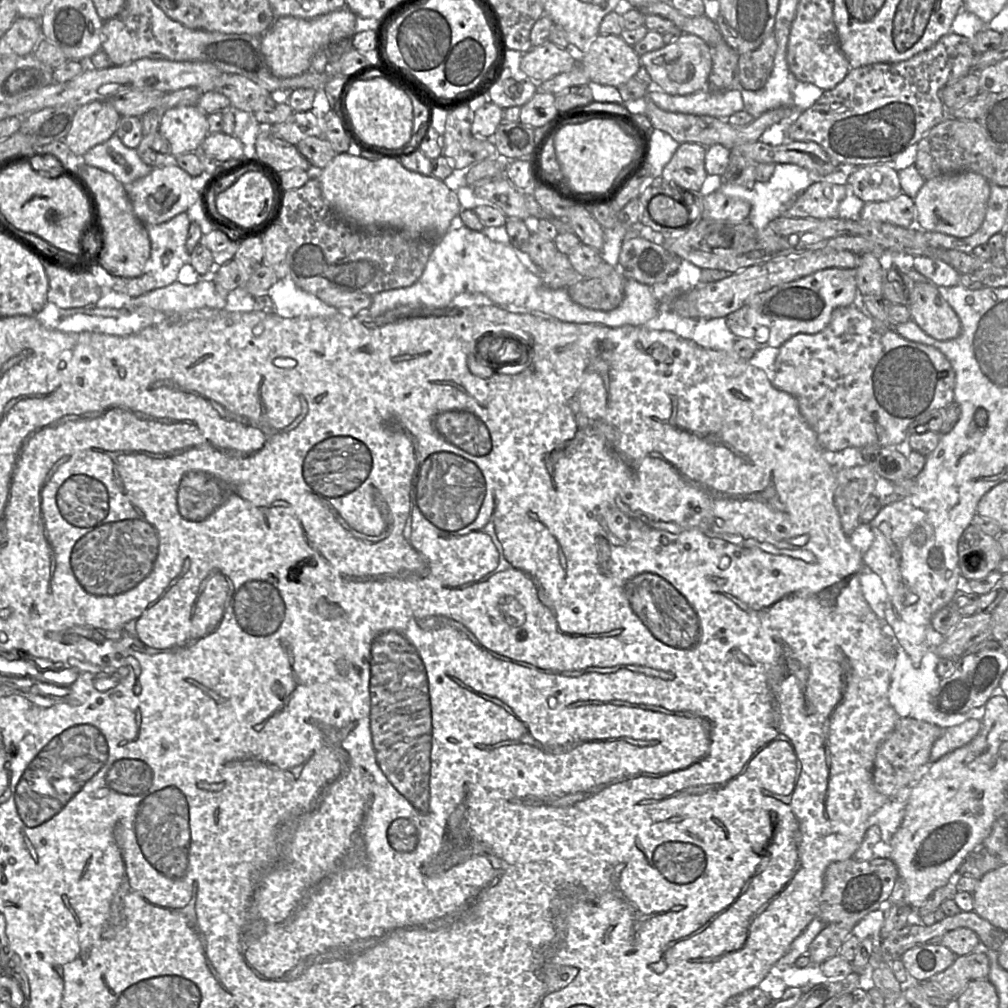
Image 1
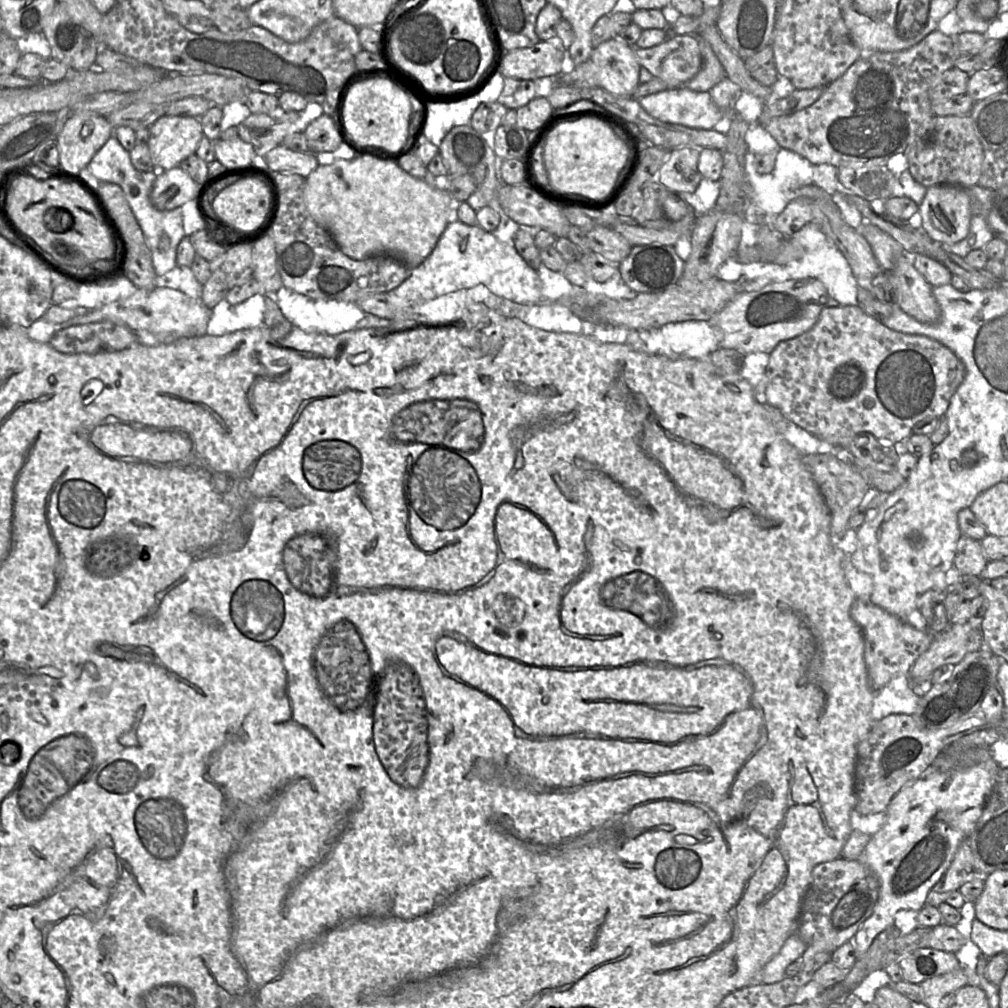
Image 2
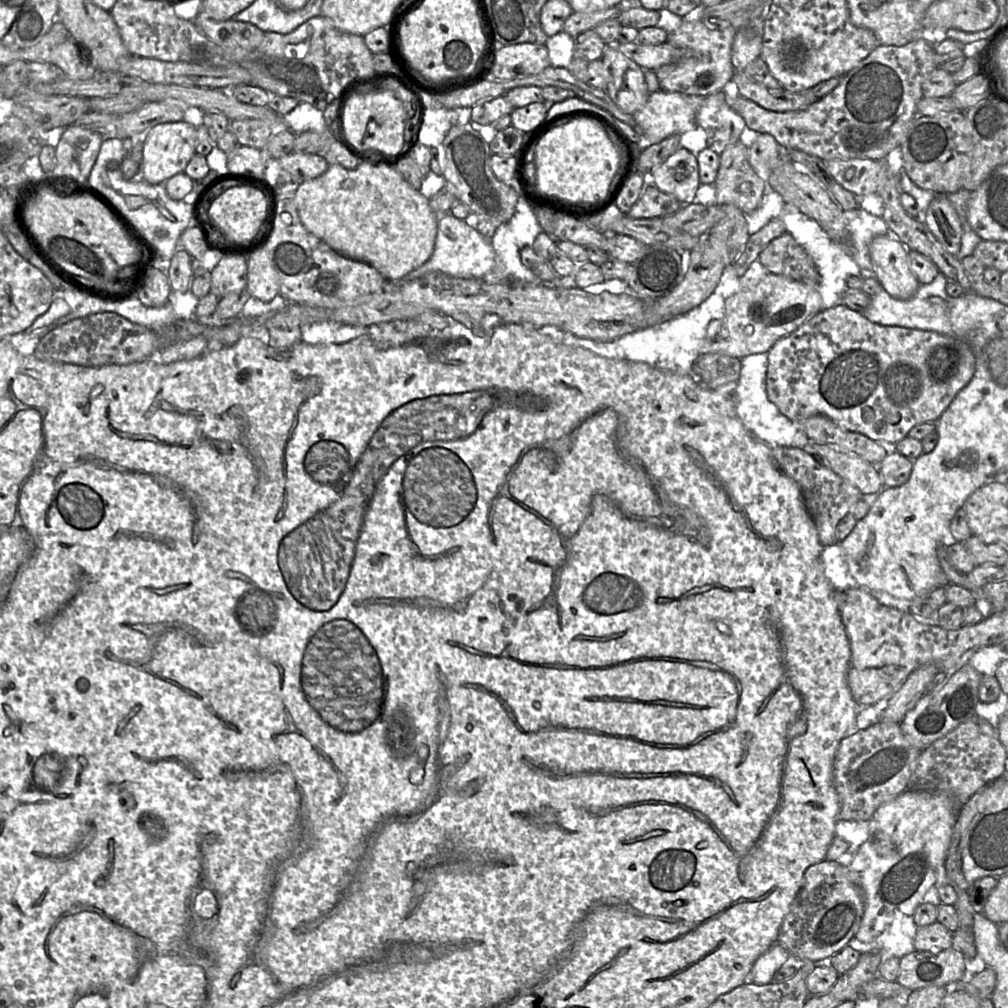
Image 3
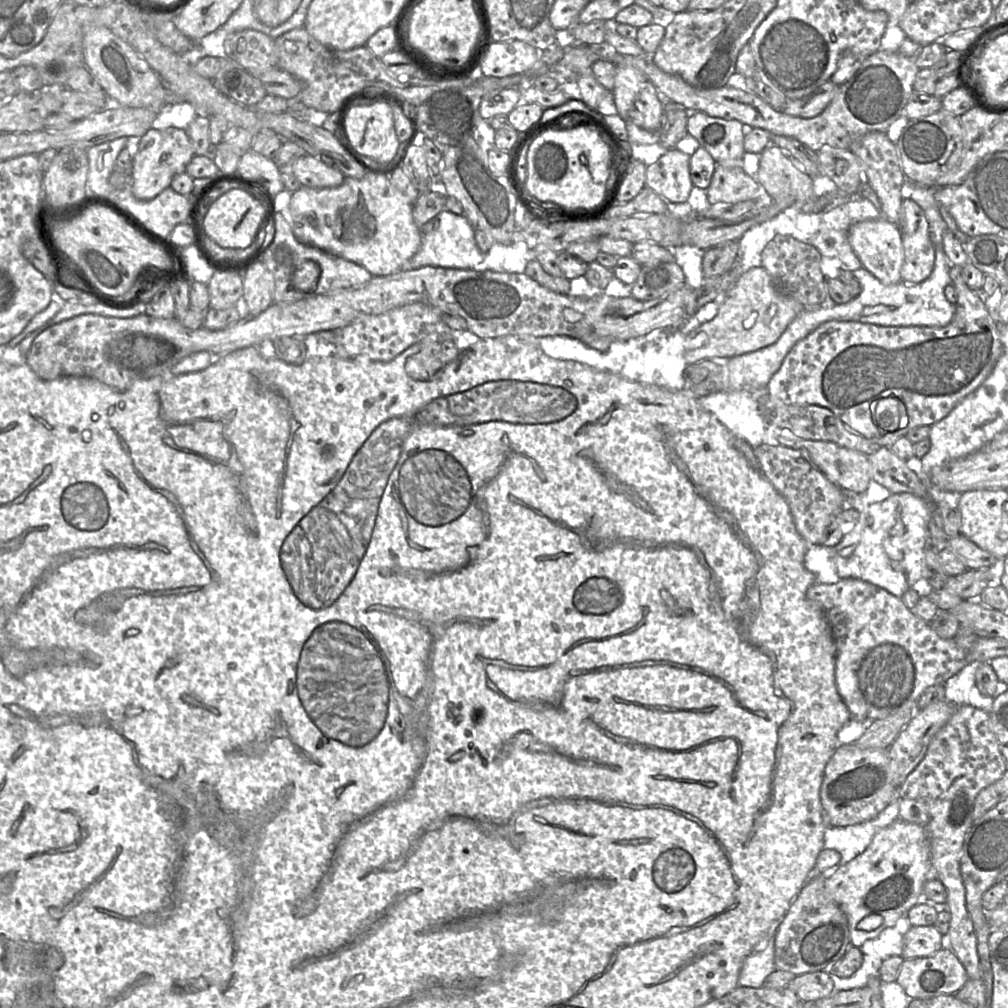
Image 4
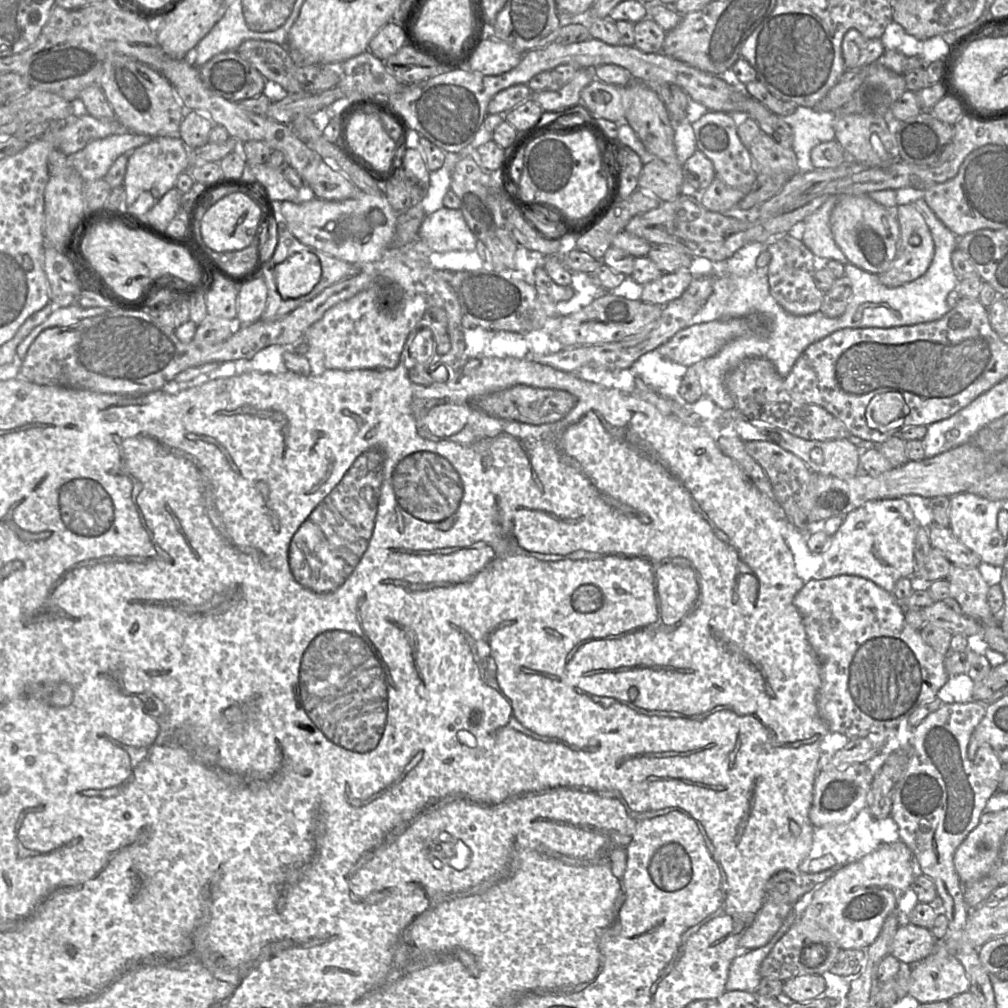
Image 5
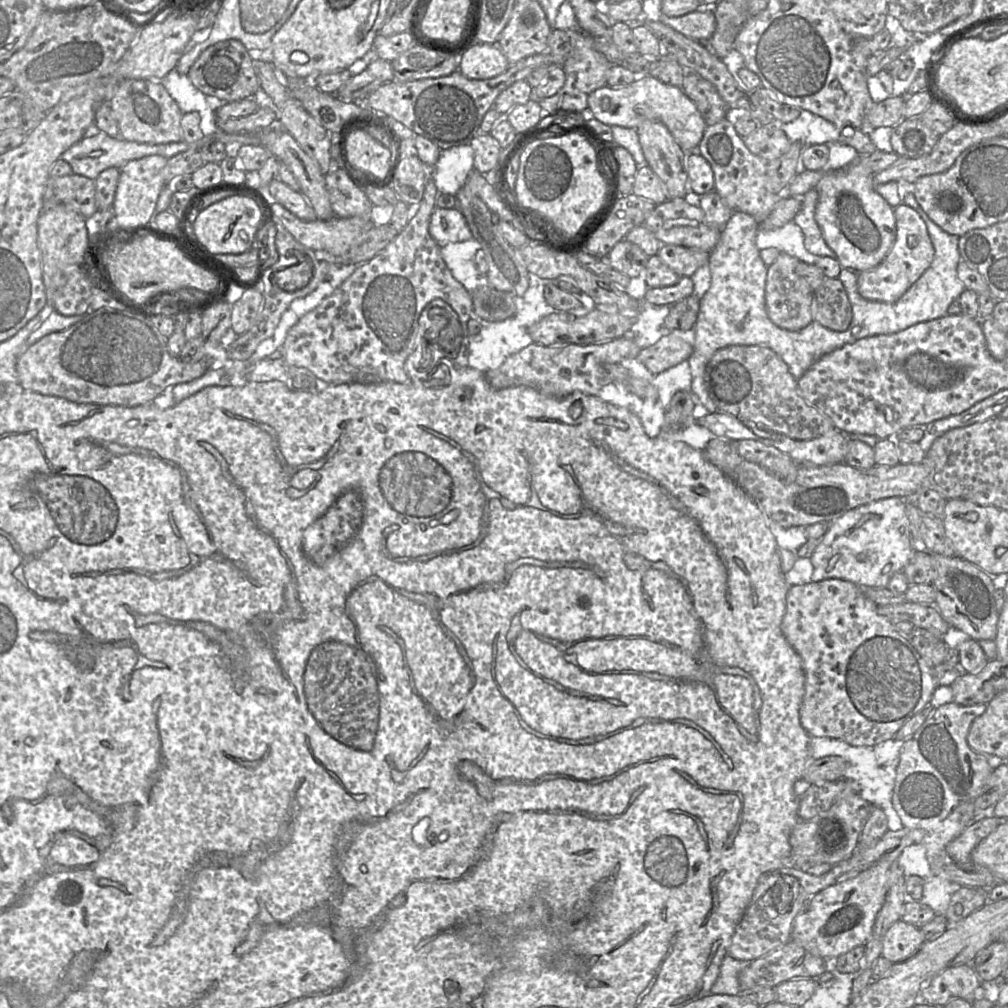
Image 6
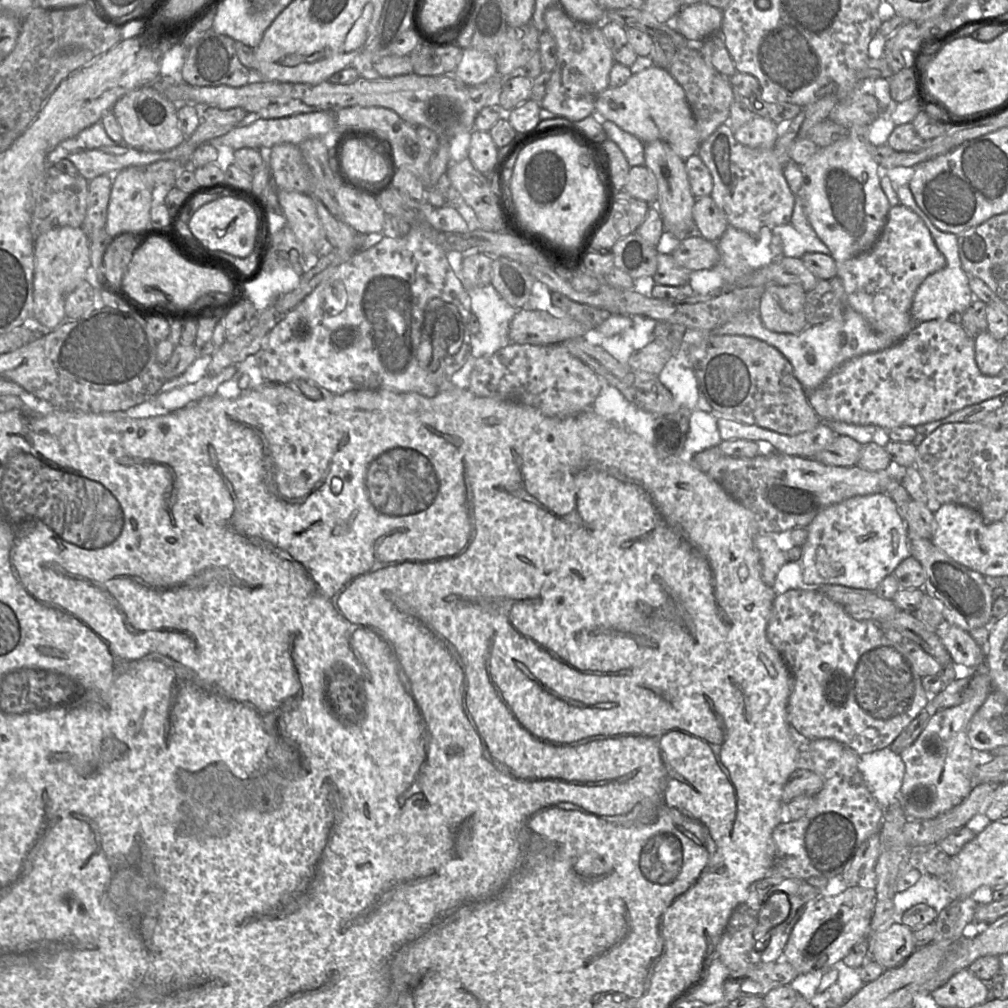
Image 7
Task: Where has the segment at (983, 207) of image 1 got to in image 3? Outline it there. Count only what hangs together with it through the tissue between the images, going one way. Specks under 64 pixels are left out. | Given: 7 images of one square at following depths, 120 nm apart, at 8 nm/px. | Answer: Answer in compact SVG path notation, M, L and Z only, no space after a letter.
M936 195L931 201L925 213L924 223L944 248L957 256L961 249L963 229L947 195Z

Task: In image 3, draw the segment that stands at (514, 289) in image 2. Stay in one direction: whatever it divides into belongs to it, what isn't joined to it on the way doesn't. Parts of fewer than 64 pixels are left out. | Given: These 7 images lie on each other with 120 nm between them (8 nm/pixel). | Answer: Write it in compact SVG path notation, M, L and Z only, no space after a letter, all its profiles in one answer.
M450 212L438 216L438 231L431 257L403 279L412 280L433 271L440 271L461 278L484 278L490 275L495 264L495 251L491 241L474 227L474 219L462 220Z

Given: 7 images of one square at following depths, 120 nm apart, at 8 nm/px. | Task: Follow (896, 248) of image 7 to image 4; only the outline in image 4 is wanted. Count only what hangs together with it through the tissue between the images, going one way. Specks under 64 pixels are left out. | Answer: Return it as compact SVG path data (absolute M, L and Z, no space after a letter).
M912 199L902 201L902 244L904 262L901 281L918 284L932 273L935 264L935 246L930 238L929 223L924 211Z

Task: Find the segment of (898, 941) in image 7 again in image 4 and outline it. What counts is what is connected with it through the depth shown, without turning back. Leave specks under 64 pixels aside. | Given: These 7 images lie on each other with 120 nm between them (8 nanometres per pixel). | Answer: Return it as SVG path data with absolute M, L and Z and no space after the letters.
M934 925L911 926L903 938L902 957L928 957L946 945L946 937Z

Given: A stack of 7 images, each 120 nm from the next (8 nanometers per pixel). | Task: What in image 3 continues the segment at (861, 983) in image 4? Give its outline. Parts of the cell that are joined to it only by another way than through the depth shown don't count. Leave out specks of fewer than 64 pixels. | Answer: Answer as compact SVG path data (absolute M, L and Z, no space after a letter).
M898 915L885 929L869 943L857 942L853 937L849 945L859 953L878 952L881 963L891 957L902 958L915 950L914 940L918 926L913 915Z

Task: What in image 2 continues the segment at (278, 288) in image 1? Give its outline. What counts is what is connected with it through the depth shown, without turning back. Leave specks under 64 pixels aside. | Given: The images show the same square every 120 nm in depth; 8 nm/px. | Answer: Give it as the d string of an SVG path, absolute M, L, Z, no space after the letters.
M282 286L274 295L273 300L278 305L284 317L293 325L308 333L337 335L355 329L357 323L367 314L355 302L317 300L299 294Z

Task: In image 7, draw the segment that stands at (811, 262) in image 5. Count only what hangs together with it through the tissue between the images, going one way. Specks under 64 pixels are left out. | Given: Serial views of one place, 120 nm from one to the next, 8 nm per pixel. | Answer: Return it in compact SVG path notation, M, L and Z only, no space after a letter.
M767 285L759 308L763 325L774 332L799 334L808 327L805 299L806 292L798 285Z

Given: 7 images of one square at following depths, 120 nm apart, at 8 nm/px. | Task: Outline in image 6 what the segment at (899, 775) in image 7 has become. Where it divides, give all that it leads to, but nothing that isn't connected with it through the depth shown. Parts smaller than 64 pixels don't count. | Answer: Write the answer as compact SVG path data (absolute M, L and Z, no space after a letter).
M810 737L809 756L810 760L826 756L842 757L846 761L843 778L856 782L859 785L861 798L872 806L881 808L887 817L888 830L897 831L903 828L903 824L893 807L892 796L902 745L903 741L896 738L886 740L874 746L851 746L843 740L835 738Z

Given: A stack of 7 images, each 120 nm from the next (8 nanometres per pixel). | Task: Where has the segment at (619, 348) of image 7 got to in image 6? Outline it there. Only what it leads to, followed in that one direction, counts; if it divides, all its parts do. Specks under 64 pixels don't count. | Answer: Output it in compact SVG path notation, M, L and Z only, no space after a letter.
M644 300L633 325L623 336L633 339L640 349L655 344L662 336L674 330L664 325L670 309L671 305L655 305Z

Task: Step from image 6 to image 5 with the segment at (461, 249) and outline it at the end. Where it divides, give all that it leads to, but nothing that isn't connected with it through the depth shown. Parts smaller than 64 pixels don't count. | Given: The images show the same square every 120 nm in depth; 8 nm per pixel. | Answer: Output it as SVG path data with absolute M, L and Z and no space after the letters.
M486 249L486 259L482 261L476 250L449 252L430 252L427 261L430 266L437 270L447 271L478 271L493 270L492 258Z

